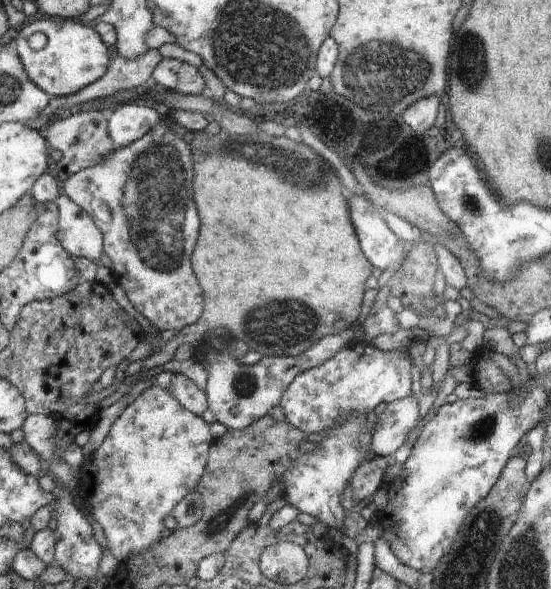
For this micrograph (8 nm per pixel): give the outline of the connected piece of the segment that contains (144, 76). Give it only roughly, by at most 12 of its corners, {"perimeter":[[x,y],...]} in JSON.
{"perimeter":[[152,48],[135,60],[116,56],[98,81],[69,96],[51,96],[36,119],[43,131],[57,109],[79,108],[143,86],[163,57]]}

